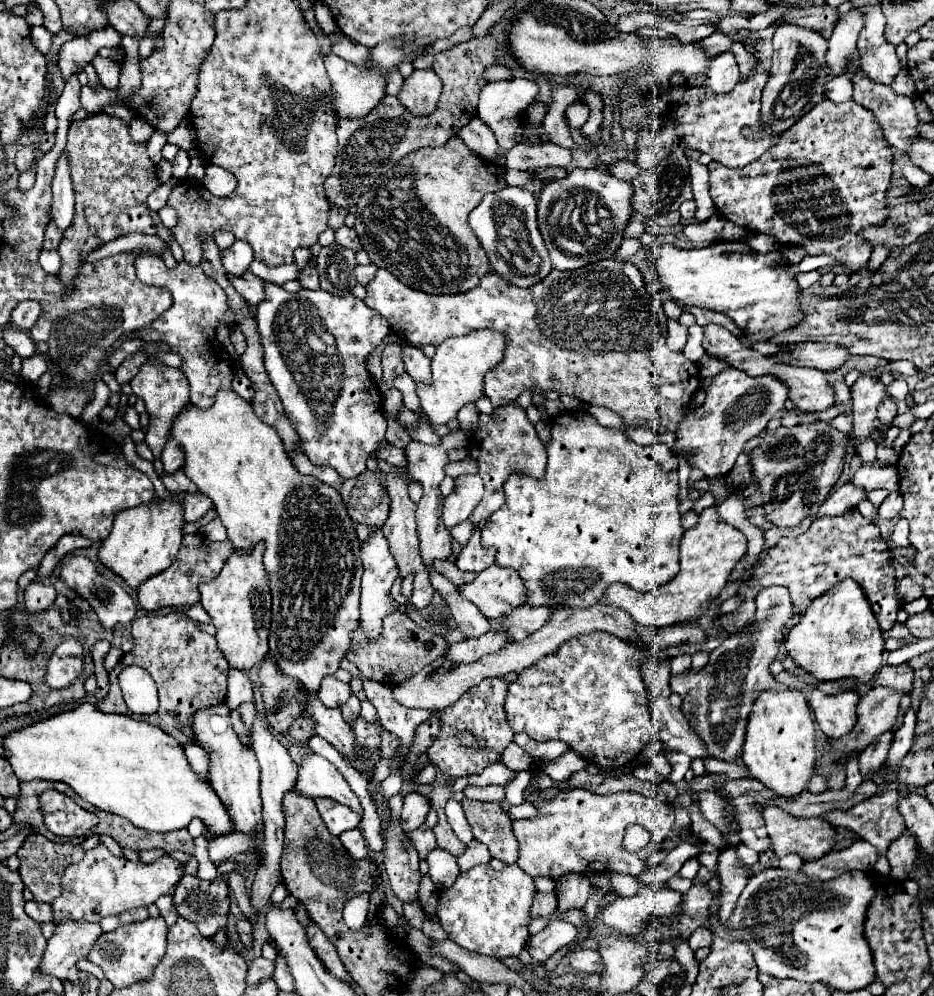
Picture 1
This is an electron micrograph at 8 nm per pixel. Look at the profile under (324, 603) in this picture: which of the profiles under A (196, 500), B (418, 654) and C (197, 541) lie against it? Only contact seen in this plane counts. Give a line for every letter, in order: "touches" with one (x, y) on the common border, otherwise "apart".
A: touches (207, 496)
B: touches (349, 639)
C: touches (232, 543)

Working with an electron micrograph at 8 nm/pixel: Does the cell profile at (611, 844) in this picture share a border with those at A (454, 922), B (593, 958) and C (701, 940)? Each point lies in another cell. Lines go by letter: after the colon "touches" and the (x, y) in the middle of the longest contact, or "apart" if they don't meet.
A: touches (524, 870)
B: apart
C: apart

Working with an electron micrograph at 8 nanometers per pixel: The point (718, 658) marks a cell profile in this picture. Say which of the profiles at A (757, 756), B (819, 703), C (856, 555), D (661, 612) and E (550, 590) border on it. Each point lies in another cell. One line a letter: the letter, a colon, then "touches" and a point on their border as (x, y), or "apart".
A: touches (749, 713)
B: apart
C: touches (791, 600)
D: apart
E: apart

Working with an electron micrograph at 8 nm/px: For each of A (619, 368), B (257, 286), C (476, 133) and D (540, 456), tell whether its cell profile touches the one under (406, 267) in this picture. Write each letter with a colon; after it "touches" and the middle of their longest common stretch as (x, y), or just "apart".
A: touches (428, 292)
B: apart
C: touches (471, 149)
D: apart

